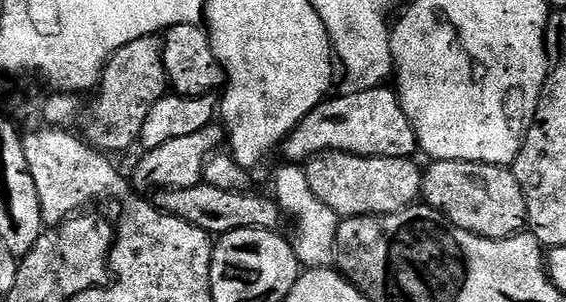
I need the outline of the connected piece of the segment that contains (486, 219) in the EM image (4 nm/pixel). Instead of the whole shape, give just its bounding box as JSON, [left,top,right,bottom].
[422,159,528,239]

